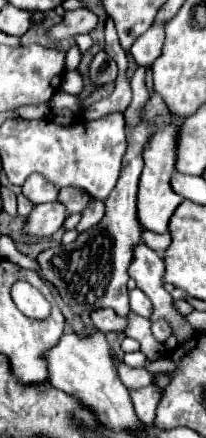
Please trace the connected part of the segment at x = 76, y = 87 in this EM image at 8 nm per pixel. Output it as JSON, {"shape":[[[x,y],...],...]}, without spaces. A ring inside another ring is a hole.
{"shape":[[[72,70],[72,72],[66,72],[64,78],[62,78],[62,90],[72,94],[72,96],[78,96],[82,94],[84,90],[84,82],[82,82],[82,74],[78,70]]]}

